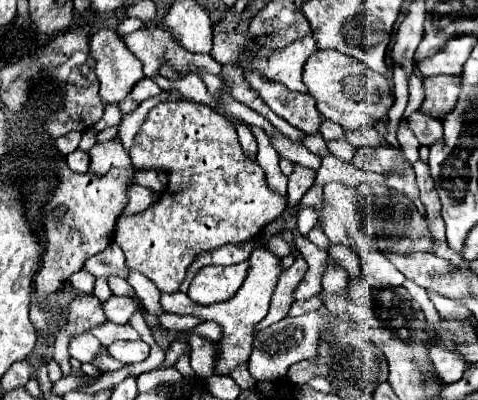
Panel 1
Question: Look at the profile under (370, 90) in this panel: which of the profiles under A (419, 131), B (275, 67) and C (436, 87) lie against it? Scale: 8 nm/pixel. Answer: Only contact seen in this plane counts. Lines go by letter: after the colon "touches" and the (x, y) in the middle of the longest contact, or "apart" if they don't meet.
A: apart
B: touches (302, 70)
C: apart

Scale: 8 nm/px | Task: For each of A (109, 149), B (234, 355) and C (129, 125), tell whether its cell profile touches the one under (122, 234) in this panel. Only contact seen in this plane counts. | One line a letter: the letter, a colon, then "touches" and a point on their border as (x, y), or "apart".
A: touches (130, 158)
B: touches (169, 293)
C: touches (143, 122)

